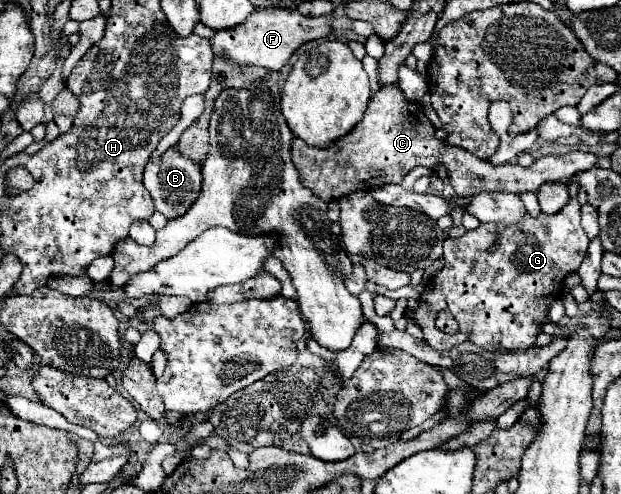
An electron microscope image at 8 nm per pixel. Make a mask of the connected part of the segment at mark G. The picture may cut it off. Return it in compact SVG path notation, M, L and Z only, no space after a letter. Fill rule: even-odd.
M577 196L571 198L565 208L557 214L539 214L537 218L523 214L523 218L507 228L501 230L501 242L497 248L491 250L493 238L495 238L495 224L481 224L477 230L465 232L459 238L447 238L445 240L445 266L441 272L437 272L435 278L425 286L425 292L419 298L417 308L407 308L405 316L411 318L425 334L425 340L435 350L451 350L453 346L469 340L477 344L483 350L525 350L529 348L537 334L541 332L541 326L547 322L549 306L553 300L559 298L565 276L573 274L583 258L589 244L587 234L583 232L579 224L579 200ZM439 310L449 310L455 320L459 322L459 332L455 336L443 334L435 328L435 316Z

